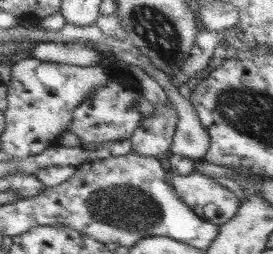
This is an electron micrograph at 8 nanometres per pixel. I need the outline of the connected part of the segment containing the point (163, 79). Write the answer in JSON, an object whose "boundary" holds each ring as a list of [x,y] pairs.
{"boundary":[[[65,24],[65,26],[61,26],[57,32],[49,32],[49,30],[43,30],[43,28],[41,28],[41,40],[85,44],[85,46],[89,46],[89,48],[95,48],[97,52],[113,52],[115,58],[119,60],[119,66],[125,66],[125,68],[137,66],[137,68],[141,68],[147,76],[151,76],[151,78],[163,88],[165,96],[169,98],[169,102],[171,102],[171,106],[173,106],[173,110],[177,112],[177,122],[175,122],[175,134],[173,134],[171,152],[177,154],[177,156],[185,156],[185,158],[189,158],[189,160],[193,160],[193,162],[195,162],[195,160],[201,160],[201,158],[207,154],[211,136],[209,136],[207,130],[203,128],[203,124],[201,124],[201,120],[199,120],[199,116],[197,116],[197,112],[195,112],[191,100],[183,98],[183,96],[177,92],[177,86],[173,84],[173,80],[171,80],[169,76],[165,76],[163,72],[159,72],[159,70],[149,62],[149,58],[147,58],[145,54],[141,54],[141,52],[131,44],[131,40],[117,40],[117,38],[113,38],[113,36],[107,36],[107,34],[103,34],[95,24],[93,24],[93,26],[71,26],[71,24]]]}

